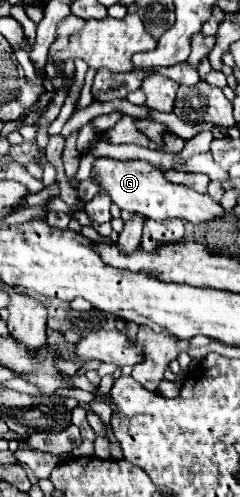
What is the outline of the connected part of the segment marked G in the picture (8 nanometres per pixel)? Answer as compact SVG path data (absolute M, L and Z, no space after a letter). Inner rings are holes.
M98 157L92 161L92 173L96 183L108 193L112 203L130 213L140 213L152 219L178 217L190 223L206 223L216 217L224 217L224 209L208 193L198 193L190 187L166 181L164 171L160 167L154 167L142 159L118 161L110 157Z

